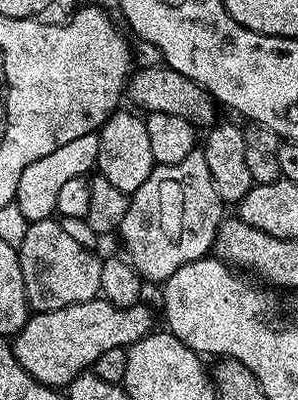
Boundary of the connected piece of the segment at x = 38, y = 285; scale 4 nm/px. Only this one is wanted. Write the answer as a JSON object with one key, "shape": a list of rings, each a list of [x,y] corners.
{"shape":[[[59,219],[31,221],[26,230],[26,238],[18,245],[18,251],[22,282],[29,309],[33,313],[62,310],[62,306],[94,300],[100,296],[101,257],[96,257],[97,253],[93,249],[74,242],[74,238],[62,230]]]}

